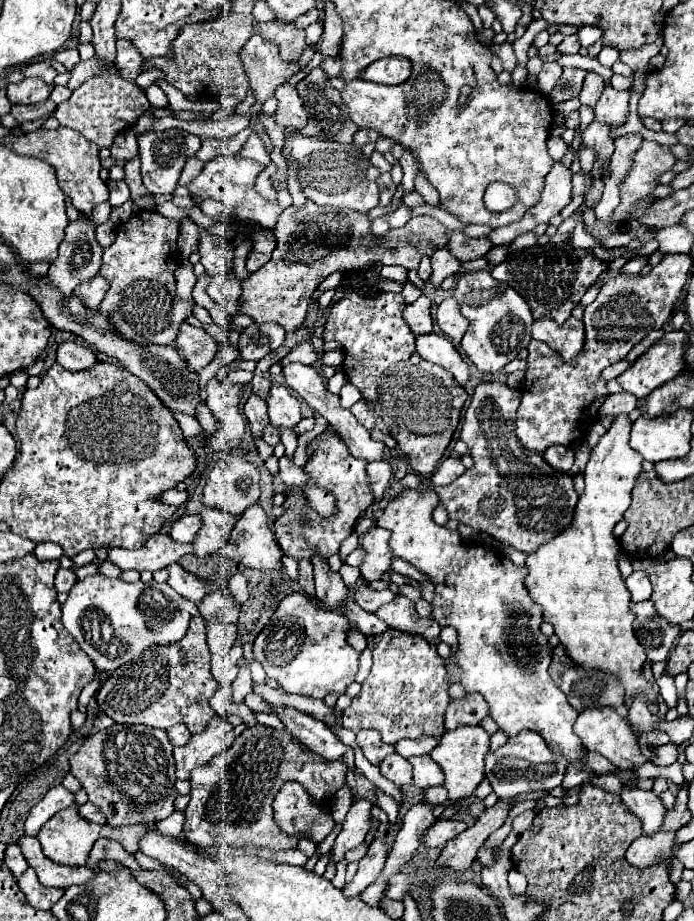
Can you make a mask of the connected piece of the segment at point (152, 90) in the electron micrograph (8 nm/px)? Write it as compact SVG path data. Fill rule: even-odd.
M152 84L145 90L146 96L154 108L164 108L169 106L168 98L157 84Z

